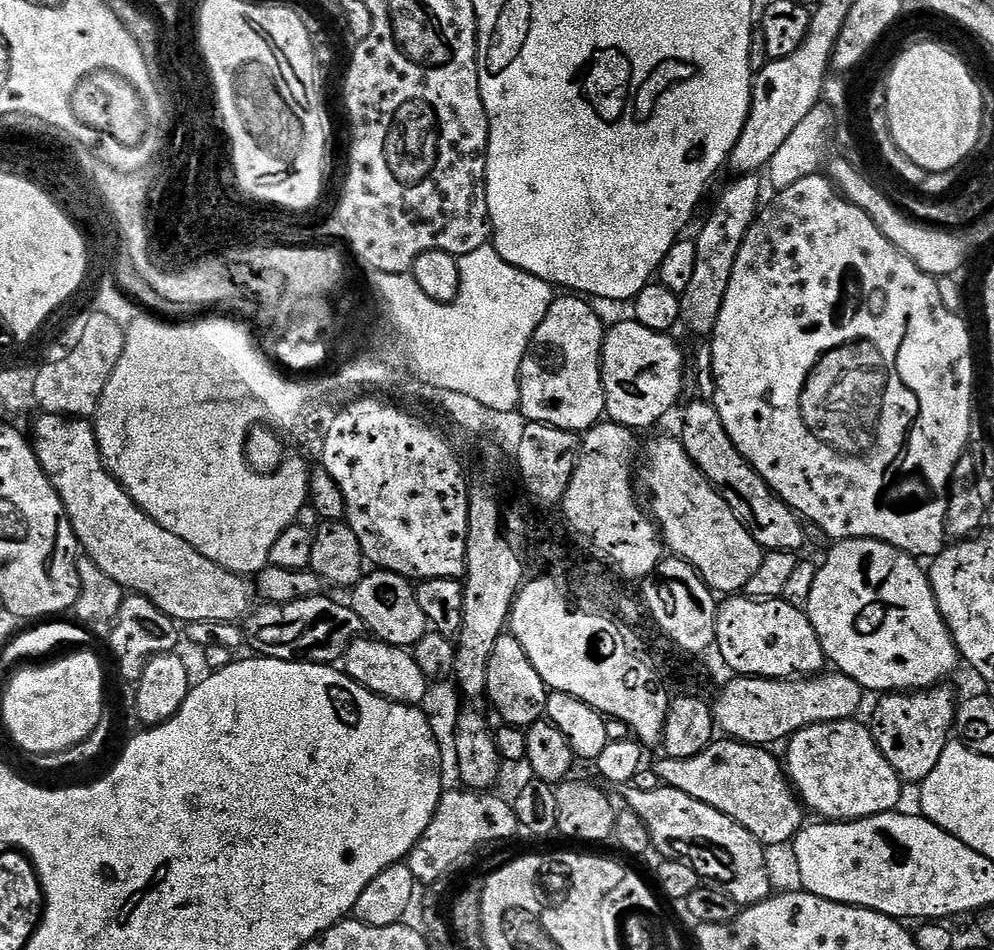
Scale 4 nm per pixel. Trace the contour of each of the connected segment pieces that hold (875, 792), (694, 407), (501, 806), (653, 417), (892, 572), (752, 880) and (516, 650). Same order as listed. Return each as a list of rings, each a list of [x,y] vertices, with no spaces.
[[[859,719],[839,720],[815,724],[796,732],[787,741],[788,760],[786,771],[791,780],[796,795],[800,797],[805,809],[817,812],[817,817],[828,822],[843,822],[846,820],[861,820],[867,816],[877,816],[883,812],[891,812],[900,800],[900,776],[886,762],[886,758],[878,750],[872,737],[871,727],[867,723],[859,724]]]
[[[704,400],[683,405],[684,417],[680,420],[680,432],[678,431],[681,446],[686,454],[690,454],[694,466],[698,466],[698,470],[702,470],[704,477],[716,487],[730,510],[734,510],[742,526],[746,526],[746,530],[754,538],[754,542],[760,544],[761,549],[799,553],[804,544],[805,528],[801,517],[772,491],[769,484],[753,470],[750,462],[742,458],[734,442],[730,442],[730,434],[726,434],[726,426],[722,426],[722,418],[718,418],[715,404]]]
[[[456,786],[453,792],[445,791],[441,795],[434,818],[430,826],[418,838],[406,857],[408,869],[421,885],[427,886],[436,880],[445,879],[448,871],[459,862],[460,856],[480,848],[483,844],[492,844],[495,840],[508,840],[515,832],[521,831],[516,817],[516,809],[492,790],[465,790]]]
[[[628,318],[613,328],[611,325],[605,331],[600,355],[600,373],[604,387],[604,410],[611,423],[641,430],[640,428],[648,428],[651,424],[658,423],[676,403],[681,403],[680,391],[684,388],[684,356],[672,338],[667,332],[646,330],[646,326],[642,326],[634,318]]]
[[[842,540],[831,546],[824,565],[821,563],[816,569],[814,590],[810,590],[806,605],[827,663],[875,694],[935,688],[947,681],[944,679],[955,670],[956,663],[961,663],[962,657],[938,610],[927,571],[916,565],[917,557],[881,540]]]
[[[633,787],[627,789],[624,796],[627,811],[638,814],[642,822],[646,824],[646,830],[650,832],[652,848],[660,851],[659,854],[665,860],[677,860],[688,864],[705,885],[717,888],[725,892],[737,906],[757,904],[773,895],[772,876],[768,873],[768,860],[764,857],[765,845],[760,843],[746,826],[738,826],[734,818],[726,818],[714,806],[706,806],[706,802],[698,802],[698,798],[690,798],[690,794],[682,794],[682,790],[658,787],[656,790],[638,790]]]
[[[505,634],[494,642],[494,650],[490,654],[490,666],[486,670],[486,693],[487,703],[492,703],[492,708],[501,716],[505,725],[527,730],[530,725],[545,719],[546,702],[548,701],[549,689],[538,678],[538,670],[526,658],[526,650],[510,634]]]

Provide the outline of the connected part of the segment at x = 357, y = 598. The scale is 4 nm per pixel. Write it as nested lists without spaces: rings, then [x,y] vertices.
[[[383,570],[369,571],[361,576],[355,588],[351,589],[350,596],[350,607],[356,611],[358,618],[362,618],[365,629],[375,639],[390,646],[411,650],[430,630],[426,614],[422,614],[422,606],[418,606],[413,581],[404,576]]]

